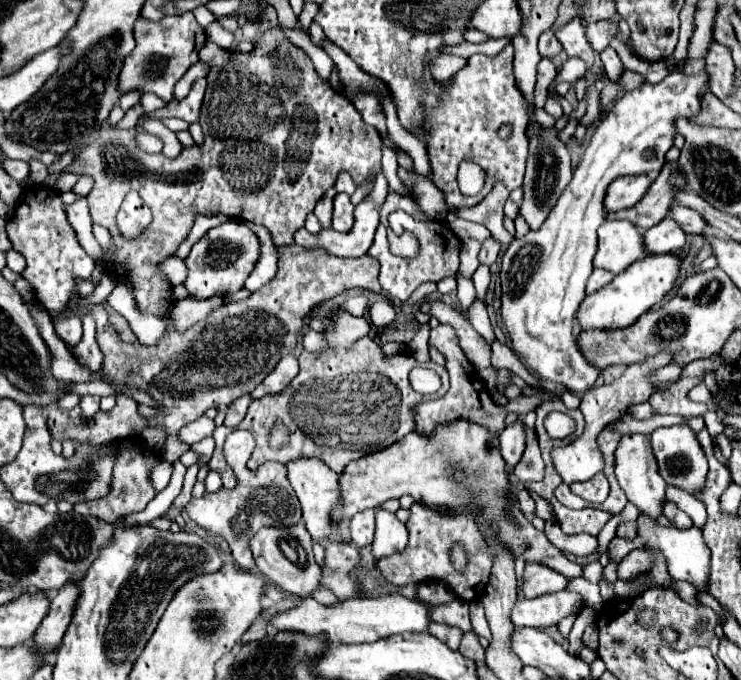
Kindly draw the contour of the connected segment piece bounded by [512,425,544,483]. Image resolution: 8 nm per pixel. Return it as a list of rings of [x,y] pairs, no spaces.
[[[524,425],[524,433],[526,433],[526,451],[524,451],[520,463],[512,469],[512,473],[520,479],[520,483],[542,481],[542,477],[544,477],[544,461],[540,457],[540,447],[538,447],[536,431],[528,429]]]

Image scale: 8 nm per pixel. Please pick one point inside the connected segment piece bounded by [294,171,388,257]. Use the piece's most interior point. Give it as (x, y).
(355, 243)

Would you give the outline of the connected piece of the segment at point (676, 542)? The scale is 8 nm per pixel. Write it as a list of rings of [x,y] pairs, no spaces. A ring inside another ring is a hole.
[[[640,514],[637,518],[638,531],[634,539],[612,539],[610,549],[608,549],[608,557],[614,561],[622,561],[632,549],[642,548],[643,546],[650,546],[658,549],[666,563],[668,563],[668,573],[672,579],[684,579],[692,585],[704,585],[704,577],[708,577],[708,547],[704,547],[704,539],[698,527],[692,529],[676,529],[676,527],[662,527],[656,521],[651,520]]]

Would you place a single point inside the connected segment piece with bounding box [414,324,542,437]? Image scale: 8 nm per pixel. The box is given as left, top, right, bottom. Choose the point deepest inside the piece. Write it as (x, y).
(468, 399)

